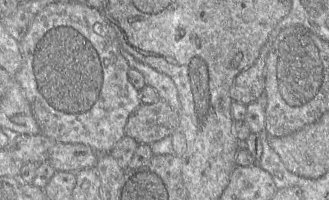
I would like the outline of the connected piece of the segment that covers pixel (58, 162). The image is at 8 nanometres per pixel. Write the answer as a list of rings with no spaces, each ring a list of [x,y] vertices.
[[[56,143],[51,149],[47,162],[56,171],[78,172],[87,168],[94,168],[98,154],[89,146],[73,143]]]

